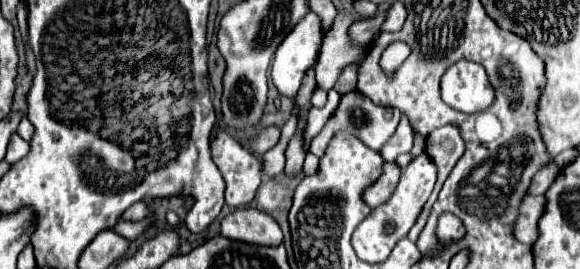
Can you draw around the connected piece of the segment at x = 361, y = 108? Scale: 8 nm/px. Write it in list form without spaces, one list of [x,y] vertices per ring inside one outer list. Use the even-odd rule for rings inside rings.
[[[359,91],[345,93],[345,95],[341,97],[341,103],[339,103],[337,111],[335,111],[335,113],[331,115],[331,119],[325,123],[323,131],[321,131],[319,135],[315,135],[315,139],[311,139],[309,149],[311,149],[317,157],[321,157],[321,155],[325,153],[325,147],[327,147],[329,139],[331,139],[337,131],[349,131],[349,133],[353,133],[357,139],[361,139],[367,147],[379,151],[379,149],[387,143],[387,139],[395,133],[395,127],[399,125],[399,117],[401,117],[401,111],[399,111],[399,109],[391,109],[391,113],[389,113],[389,109],[381,109],[379,105],[371,103],[371,99],[367,99],[365,95],[361,95]]]

